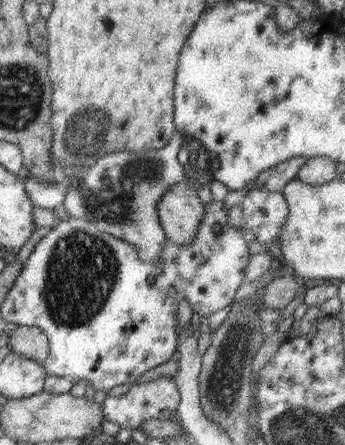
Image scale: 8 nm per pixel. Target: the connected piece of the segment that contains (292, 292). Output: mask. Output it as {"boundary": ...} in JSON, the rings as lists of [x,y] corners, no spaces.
{"boundary":[[[275,275],[262,291],[264,307],[282,311],[291,303],[299,291],[301,280],[293,276]]]}

